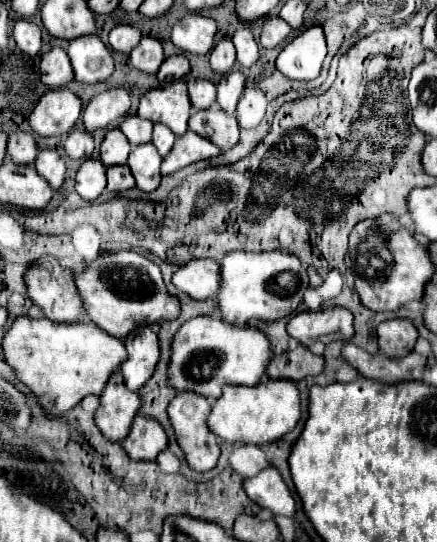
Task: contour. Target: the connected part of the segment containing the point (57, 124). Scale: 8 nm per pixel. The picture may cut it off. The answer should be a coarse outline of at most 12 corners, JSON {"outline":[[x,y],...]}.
{"outline":[[70,89],[46,91],[28,121],[36,135],[68,133],[82,113]]}

